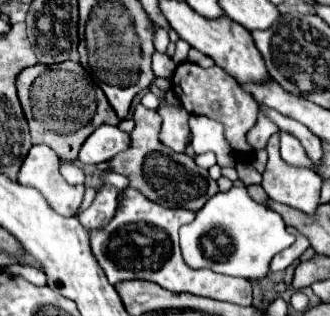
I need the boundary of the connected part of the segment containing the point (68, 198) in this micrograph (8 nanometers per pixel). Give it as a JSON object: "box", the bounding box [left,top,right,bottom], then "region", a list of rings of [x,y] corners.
{"box":[17,145,85,215],"region":[[[47,145],[31,147],[21,165],[17,181],[21,181],[21,185],[35,187],[61,215],[75,215],[85,193],[83,185],[69,185],[61,177],[59,157]]]}

